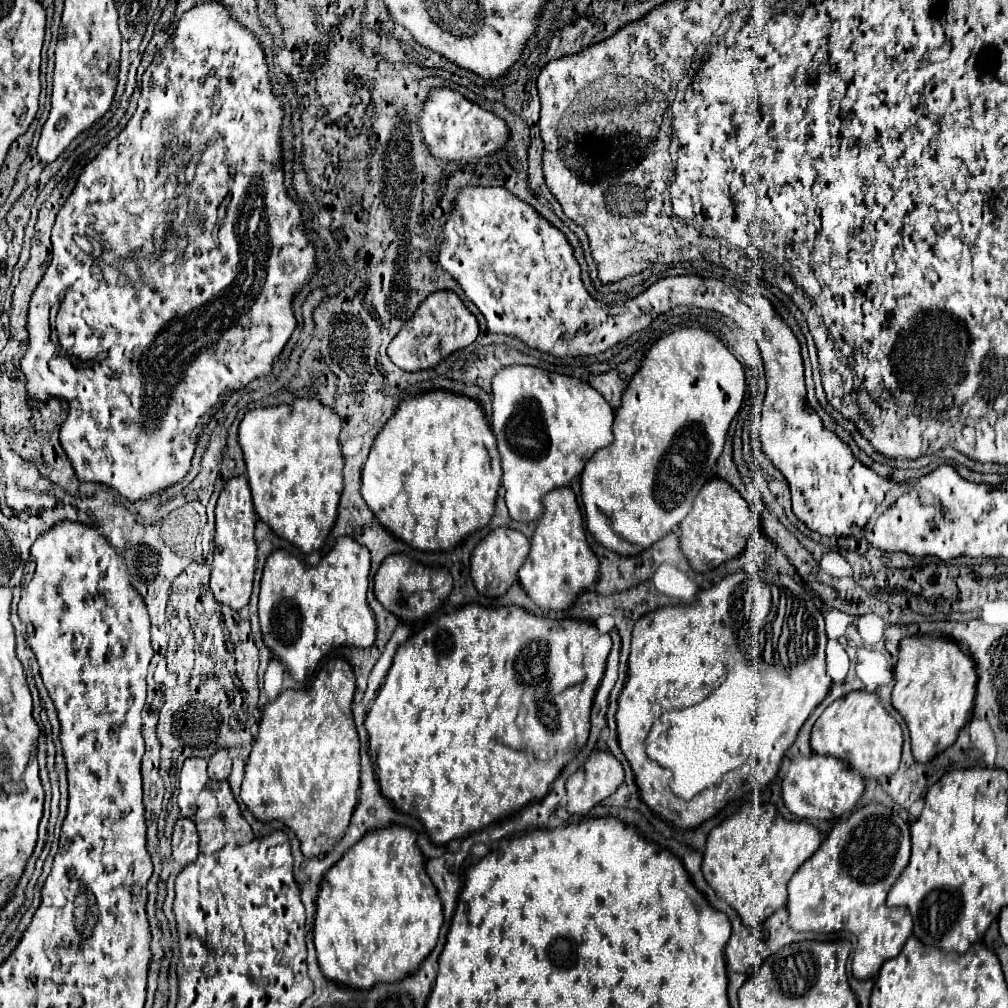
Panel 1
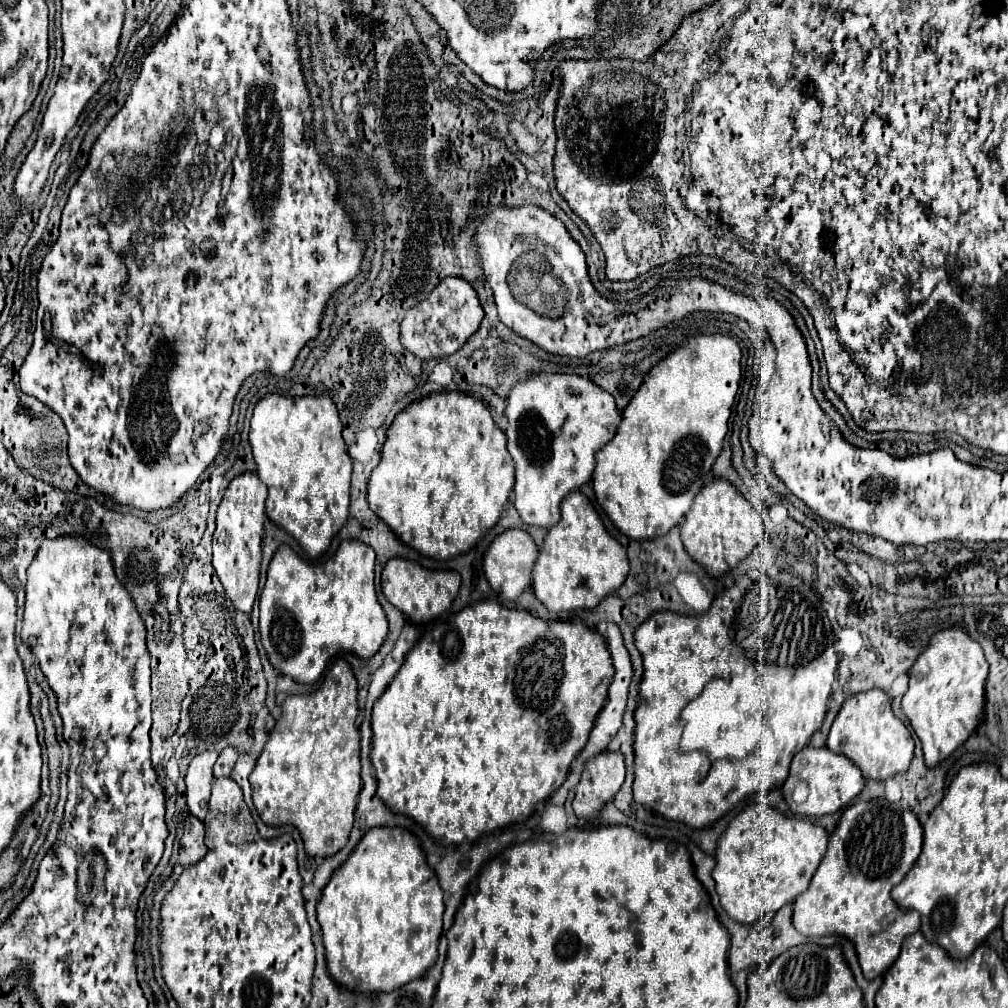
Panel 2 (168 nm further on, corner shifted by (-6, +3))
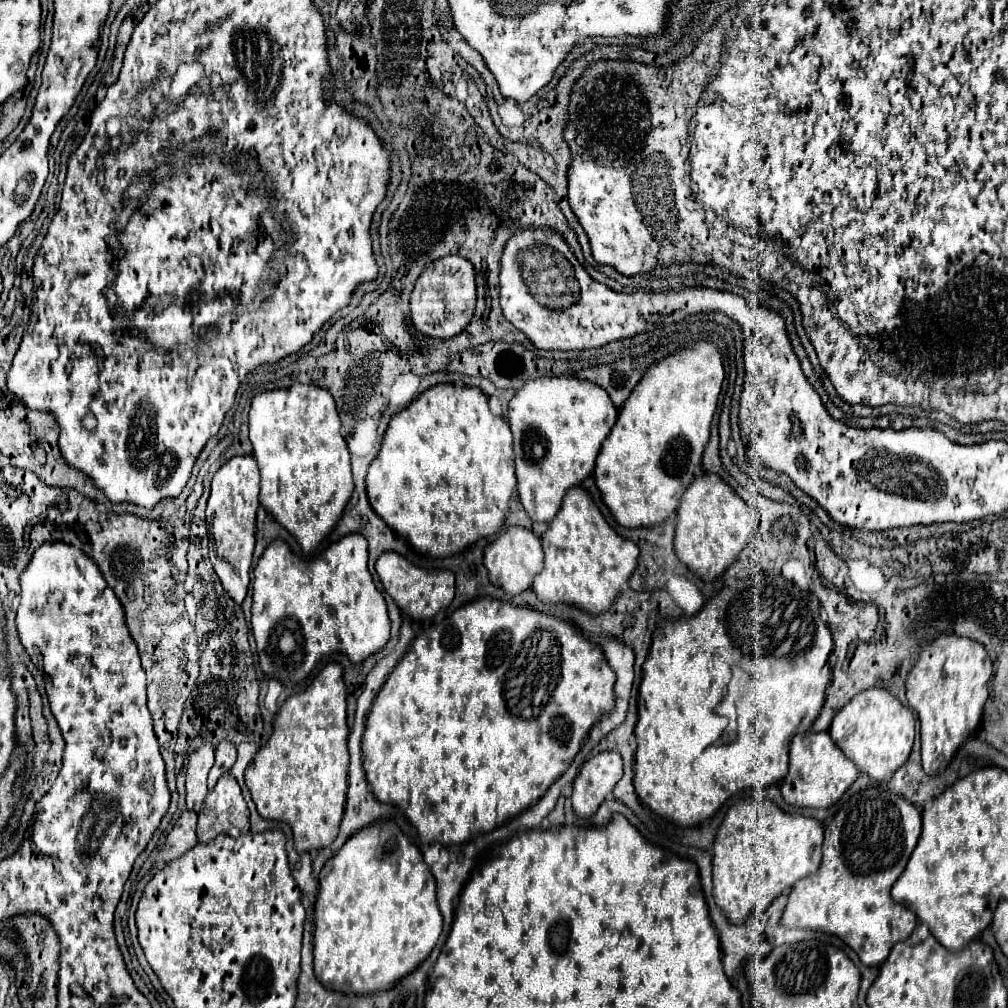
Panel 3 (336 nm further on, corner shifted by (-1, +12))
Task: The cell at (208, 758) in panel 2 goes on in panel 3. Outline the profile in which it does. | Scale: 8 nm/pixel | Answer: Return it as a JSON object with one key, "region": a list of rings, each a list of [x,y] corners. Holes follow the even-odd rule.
{"region":[[[199,746],[187,764],[187,810],[199,812],[207,794],[207,774],[213,766],[213,746]]]}

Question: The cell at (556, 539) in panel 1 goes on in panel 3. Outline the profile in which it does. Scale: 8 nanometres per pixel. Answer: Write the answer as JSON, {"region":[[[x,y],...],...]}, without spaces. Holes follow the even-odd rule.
{"region":[[[575,486],[565,494],[557,516],[549,522],[547,532],[541,536],[545,566],[533,580],[533,592],[545,604],[567,602],[579,606],[589,614],[609,610],[621,586],[629,580],[637,566],[639,548],[621,538],[603,518],[591,494]]]}

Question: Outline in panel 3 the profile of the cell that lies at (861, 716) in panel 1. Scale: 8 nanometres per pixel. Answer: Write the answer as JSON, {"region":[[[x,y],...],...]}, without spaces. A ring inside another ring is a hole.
{"region":[[[869,688],[861,694],[855,694],[851,702],[847,702],[833,718],[829,726],[829,734],[833,736],[835,744],[853,760],[859,768],[859,772],[869,774],[873,780],[883,782],[887,780],[899,766],[903,766],[911,754],[913,738],[915,738],[915,716],[907,706],[901,706],[901,702],[887,690],[887,688]]]}

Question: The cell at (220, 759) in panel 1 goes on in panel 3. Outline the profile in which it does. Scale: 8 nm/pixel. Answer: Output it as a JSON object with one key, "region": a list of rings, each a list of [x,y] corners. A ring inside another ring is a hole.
{"region":[[[227,740],[225,742],[219,742],[217,748],[215,748],[215,764],[213,764],[211,772],[209,772],[207,786],[213,788],[217,784],[217,780],[219,780],[219,776],[231,770],[231,766],[235,764],[235,760],[237,760],[235,746],[231,742],[227,742]]]}

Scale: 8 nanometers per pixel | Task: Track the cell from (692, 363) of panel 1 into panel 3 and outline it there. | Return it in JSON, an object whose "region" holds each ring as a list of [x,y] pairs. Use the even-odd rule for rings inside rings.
{"region":[[[709,340],[693,342],[691,346],[669,354],[649,366],[629,402],[619,410],[617,422],[605,438],[595,464],[595,482],[603,494],[603,502],[613,512],[615,520],[625,528],[649,528],[667,520],[679,506],[685,488],[693,482],[695,470],[701,466],[705,442],[709,442],[711,422],[717,410],[721,386],[725,380],[723,356],[717,344]]]}

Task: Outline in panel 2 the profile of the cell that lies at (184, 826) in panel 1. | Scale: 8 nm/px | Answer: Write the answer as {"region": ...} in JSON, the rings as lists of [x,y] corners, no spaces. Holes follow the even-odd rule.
{"region":[[[188,815],[184,825],[184,835],[180,839],[180,853],[178,853],[180,865],[188,867],[198,863],[198,859],[202,859],[206,851],[208,847],[204,845],[204,823],[198,817]]]}

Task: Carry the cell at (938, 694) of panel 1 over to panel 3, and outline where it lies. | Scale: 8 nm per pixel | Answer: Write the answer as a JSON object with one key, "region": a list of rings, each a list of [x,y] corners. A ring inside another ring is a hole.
{"region":[[[941,634],[937,640],[933,640],[929,646],[925,646],[919,654],[917,664],[911,668],[907,676],[907,704],[913,708],[921,722],[921,758],[923,758],[923,770],[927,774],[941,774],[947,764],[951,762],[955,750],[969,738],[969,734],[979,730],[983,704],[989,698],[989,678],[993,674],[993,662],[979,642],[971,638],[961,638],[955,634]]]}

